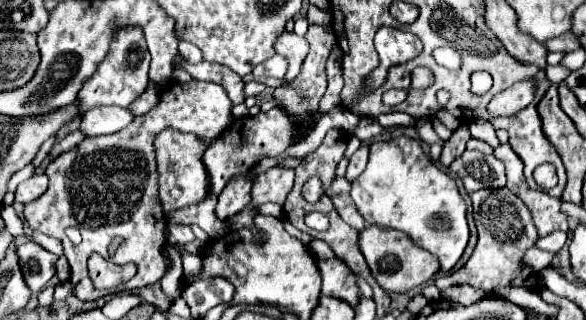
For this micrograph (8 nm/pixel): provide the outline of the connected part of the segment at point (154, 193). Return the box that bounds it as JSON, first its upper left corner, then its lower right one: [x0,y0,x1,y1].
[23,79,233,301]

